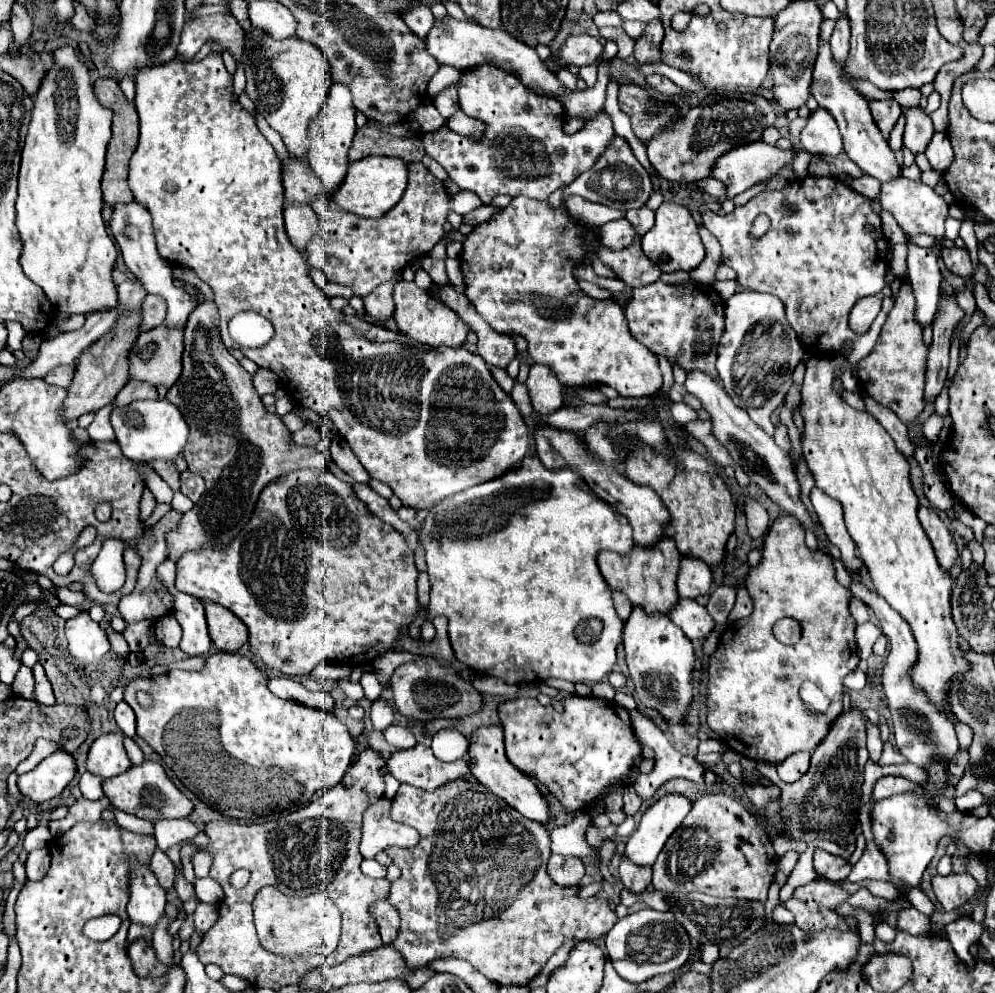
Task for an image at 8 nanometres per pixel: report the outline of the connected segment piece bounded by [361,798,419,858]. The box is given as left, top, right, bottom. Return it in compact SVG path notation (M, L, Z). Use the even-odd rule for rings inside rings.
M381 798L377 804L369 806L363 816L363 836L361 836L361 854L363 858L375 858L377 852L387 846L405 846L411 848L419 842L417 830L397 824L389 818L391 802Z

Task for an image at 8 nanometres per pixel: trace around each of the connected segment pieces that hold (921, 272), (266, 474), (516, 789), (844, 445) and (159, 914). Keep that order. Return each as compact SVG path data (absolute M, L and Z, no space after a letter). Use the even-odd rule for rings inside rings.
M910 240L907 241L908 254L907 278L913 286L913 294L917 298L917 310L915 318L923 326L931 324L937 304L939 304L939 282L941 282L941 270L937 264L937 252L929 248L915 246Z
M199 302L197 308L191 312L189 322L185 326L185 352L183 352L183 372L167 392L167 400L173 402L185 422L191 428L191 438L185 448L185 460L191 472L205 478L205 492L195 502L195 506L183 514L181 524L175 532L167 534L167 550L169 560L177 562L185 552L201 550L205 544L227 544L237 538L241 532L241 526L245 526L255 510L255 504L259 500L261 490L275 478L299 470L299 468L315 468L325 470L327 462L331 460L331 454L321 454L315 448L291 448L291 432L285 428L281 418L277 414L269 414L261 402L261 398L255 394L251 384L251 374L241 368L241 364L229 354L229 350L223 346L217 330L217 308L215 302Z
M487 726L487 728L479 728L473 736L471 736L471 746L469 746L469 766L471 766L471 774L473 778L483 784L485 788L489 788L495 796L503 798L507 804L511 804L519 814L523 814L529 820L547 824L551 820L551 810L547 804L547 798L539 792L539 788L535 786L535 782L525 776L521 770L517 770L505 756L503 750L503 730L501 726Z
M811 358L805 370L805 382L801 388L801 416L805 420L805 438L801 440L803 456L807 466L821 490L839 500L845 510L845 524L859 548L859 556L867 566L873 586L879 596L883 596L891 608L895 608L901 618L905 618L913 630L919 646L917 664L911 670L913 682L925 690L933 704L945 706L945 696L949 688L949 678L967 670L967 662L961 658L961 648L957 642L957 628L951 618L951 586L953 580L949 572L941 570L933 554L931 542L925 536L917 520L917 496L909 482L909 464L905 456L895 448L893 438L881 428L869 412L859 412L847 406L837 394L835 382L835 358Z
M147 866L133 868L131 878L131 900L127 904L127 916L133 924L149 926L151 930L163 918L165 912L165 890L159 886L155 874Z

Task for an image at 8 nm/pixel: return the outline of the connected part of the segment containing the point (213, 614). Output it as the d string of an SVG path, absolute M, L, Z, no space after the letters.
M207 602L205 604L205 616L209 626L209 636L217 650L223 652L237 652L247 642L247 626L231 614L227 608Z

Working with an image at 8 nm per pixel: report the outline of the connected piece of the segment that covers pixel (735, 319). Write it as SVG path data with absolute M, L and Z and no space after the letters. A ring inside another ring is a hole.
M751 290L735 292L725 302L725 332L721 336L721 344L717 348L717 372L725 386L725 392L731 396L731 400L745 408L745 412L769 434L773 436L773 422L771 414L785 402L785 396L791 388L791 374L795 366L801 362L801 342L789 322L785 320L785 308L781 300L773 294L761 294Z

